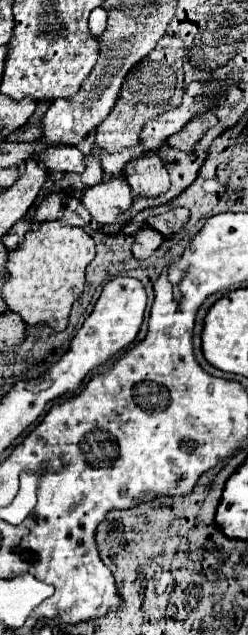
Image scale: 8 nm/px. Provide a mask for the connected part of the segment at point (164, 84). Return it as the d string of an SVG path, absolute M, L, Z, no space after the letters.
M165 35L157 43L155 51L151 51L151 55L145 57L145 61L139 63L139 67L133 67L133 71L129 71L109 119L105 119L105 123L101 123L101 127L97 127L95 131L95 151L117 153L139 145L141 131L147 121L181 105L185 93L183 57L185 57L183 41L175 35L173 37Z

